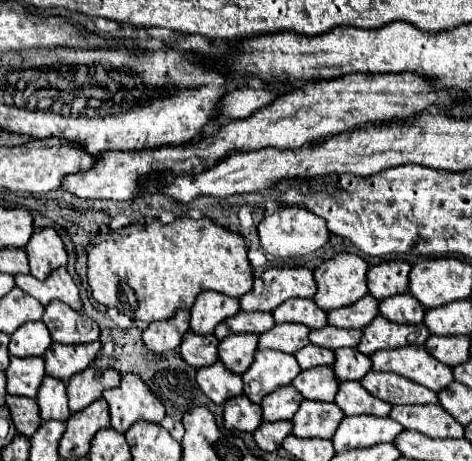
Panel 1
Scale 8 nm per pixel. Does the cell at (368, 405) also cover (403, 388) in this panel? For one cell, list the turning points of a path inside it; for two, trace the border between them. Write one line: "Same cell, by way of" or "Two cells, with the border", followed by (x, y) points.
Two cells, with the border (360, 381), (360, 383), (370, 393), (372, 393), (373, 396), (379, 397), (382, 401), (387, 401), (389, 404), (392, 404), (393, 406)

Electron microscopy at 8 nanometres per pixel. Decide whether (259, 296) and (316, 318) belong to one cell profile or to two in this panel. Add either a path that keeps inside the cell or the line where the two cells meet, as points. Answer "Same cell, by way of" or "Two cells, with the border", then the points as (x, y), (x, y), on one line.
Two cells, with the border (272, 312), (274, 311), (274, 309), (279, 308), (281, 304), (284, 304), (284, 301), (293, 300), (295, 298), (314, 298)

